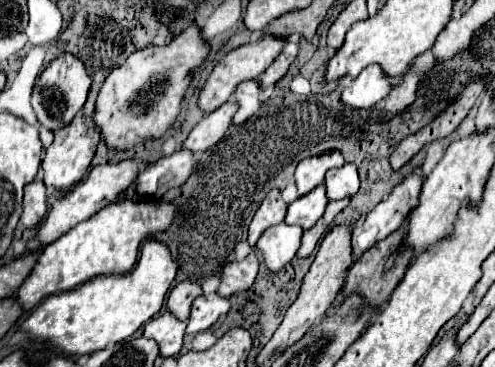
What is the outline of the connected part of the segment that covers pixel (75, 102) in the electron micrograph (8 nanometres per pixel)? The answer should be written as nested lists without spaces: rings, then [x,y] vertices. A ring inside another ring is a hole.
[[[63,52],[59,54],[53,62],[47,64],[47,68],[39,74],[39,78],[33,84],[33,92],[31,92],[31,106],[35,110],[37,120],[47,126],[49,130],[59,130],[65,128],[67,124],[71,124],[71,120],[81,112],[87,94],[91,88],[91,76],[85,70],[85,64],[69,54]]]

